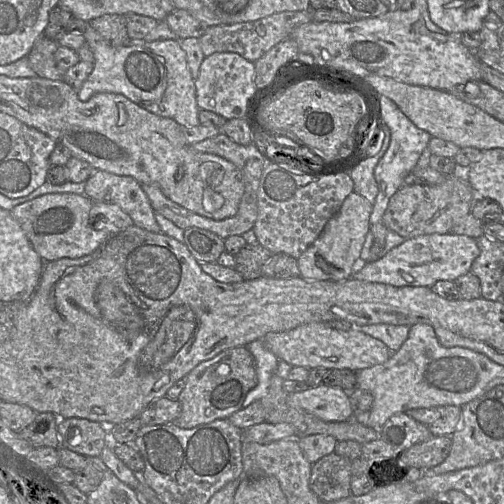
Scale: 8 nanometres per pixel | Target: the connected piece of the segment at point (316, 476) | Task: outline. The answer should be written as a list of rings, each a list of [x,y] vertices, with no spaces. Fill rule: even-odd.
[[[332,452],[311,467],[310,488],[322,502],[350,496],[352,461]]]

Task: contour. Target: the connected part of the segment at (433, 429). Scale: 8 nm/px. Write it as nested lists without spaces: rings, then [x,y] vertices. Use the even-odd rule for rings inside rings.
[[[453,405],[418,408],[406,413],[424,424],[433,436],[451,436],[458,429],[462,420],[461,407]]]

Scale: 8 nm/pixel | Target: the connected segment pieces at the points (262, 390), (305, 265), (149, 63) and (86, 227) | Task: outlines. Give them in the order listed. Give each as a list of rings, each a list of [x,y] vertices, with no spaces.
[[[263,339],[255,340],[244,347],[250,351],[255,359],[258,378],[257,385],[246,394],[242,403],[242,408],[247,408],[266,395],[271,377],[277,371],[279,359],[267,349]]]
[[[350,193],[338,212],[328,221],[320,236],[297,259],[300,276],[306,280],[341,281],[353,277],[360,264],[361,250],[370,231],[370,215],[373,210],[366,198]]]
[[[91,25],[83,36],[94,54],[94,68],[77,91],[81,101],[86,102],[97,93],[116,93],[149,112],[173,119],[180,126],[200,124],[195,80],[191,76],[186,53],[180,45],[183,39],[130,41],[126,46],[112,46]]]
[[[50,193],[17,205],[10,212],[35,251],[47,263],[61,258],[80,258],[91,254],[111,236],[108,231],[92,226],[92,205],[93,201],[85,194]]]

